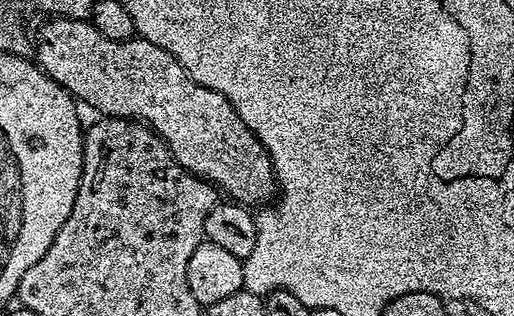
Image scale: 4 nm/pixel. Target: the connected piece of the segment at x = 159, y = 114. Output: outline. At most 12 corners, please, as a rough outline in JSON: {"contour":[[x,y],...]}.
{"contour":[[52,16],[35,63],[101,117],[147,124],[229,201],[277,191],[268,151],[162,46]]}

